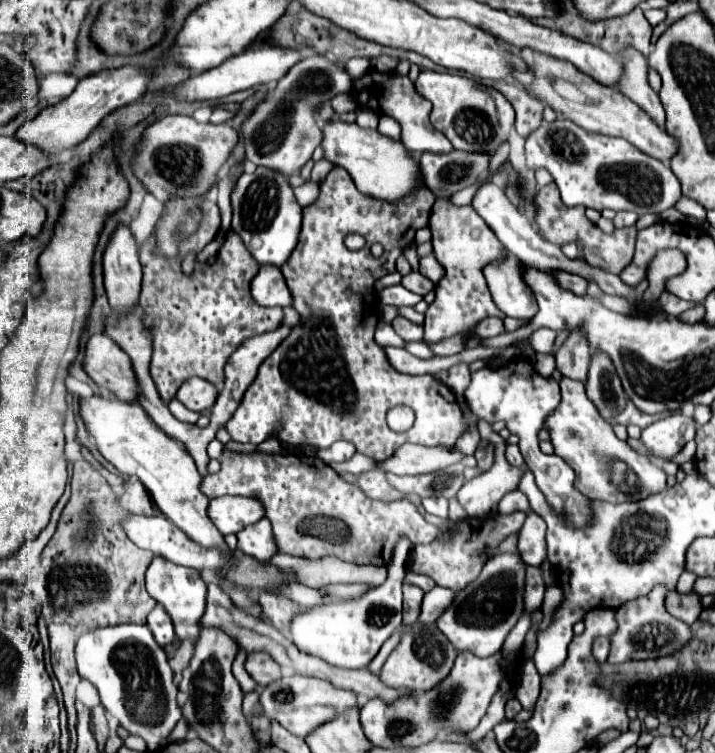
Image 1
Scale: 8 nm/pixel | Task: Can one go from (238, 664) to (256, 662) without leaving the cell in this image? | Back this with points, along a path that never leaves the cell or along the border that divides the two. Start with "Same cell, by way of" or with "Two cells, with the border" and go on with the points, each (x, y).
Two cells, with the border (247, 654), (247, 658), (245, 661), (245, 669), (247, 670), (247, 673), (249, 673), (249, 675), (256, 681), (257, 685), (259, 686), (259, 689)

